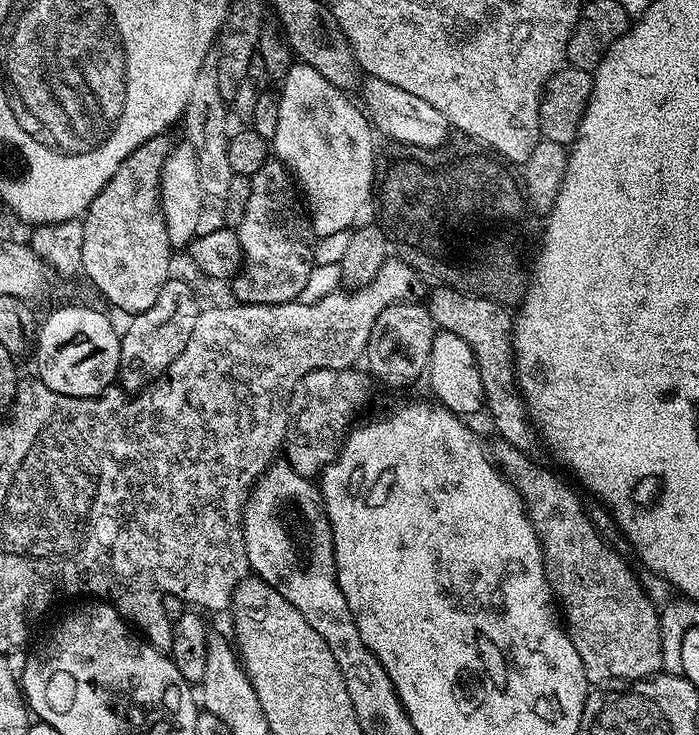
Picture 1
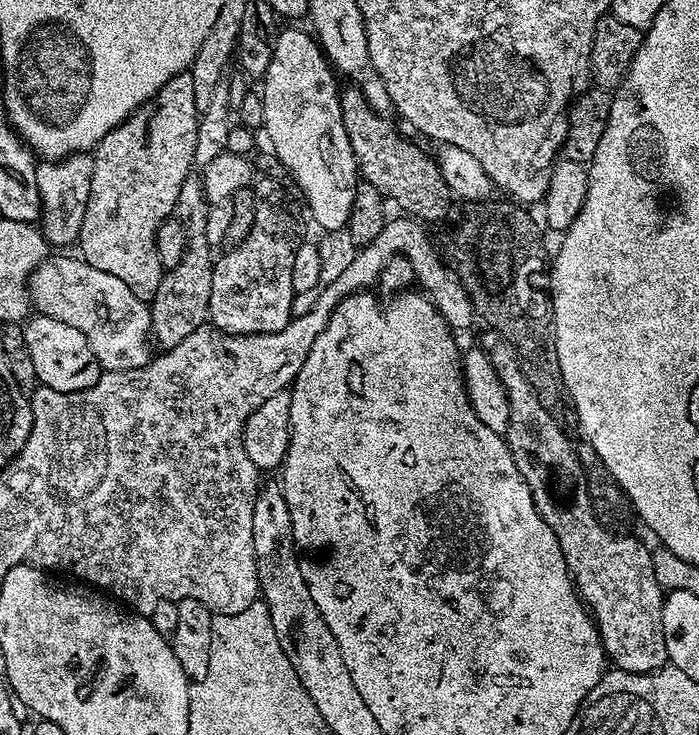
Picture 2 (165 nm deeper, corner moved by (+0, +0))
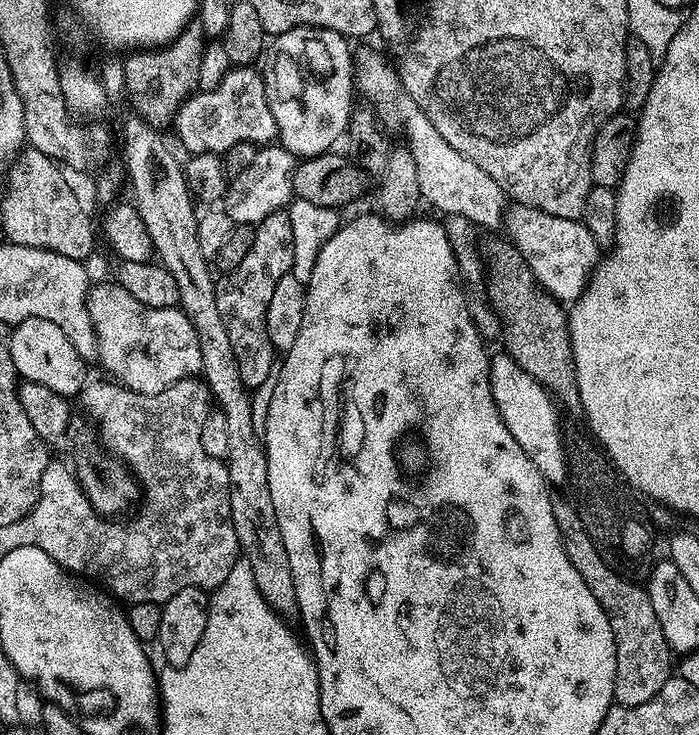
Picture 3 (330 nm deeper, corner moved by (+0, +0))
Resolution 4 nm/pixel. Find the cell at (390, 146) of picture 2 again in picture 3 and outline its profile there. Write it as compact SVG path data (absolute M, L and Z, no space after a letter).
M509 239L490 241L488 249L483 249L482 259L486 265L488 300L500 320L503 351L512 356L530 378L537 380L565 413L583 413L565 305L536 281L530 266Z

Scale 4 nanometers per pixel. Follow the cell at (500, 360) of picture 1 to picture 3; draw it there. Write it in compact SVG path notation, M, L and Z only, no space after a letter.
M560 498L553 499L554 518L558 522L566 558L570 558L574 570L582 574L582 582L590 586L590 594L598 598L598 606L602 606L606 618L610 618L610 630L616 643L616 685L612 699L621 708L637 708L642 702L650 702L650 698L666 686L674 672L674 653L668 647L666 634L662 634L662 622L658 622L658 614L654 614L647 587L622 578L608 565L586 534L579 511L569 504Z

